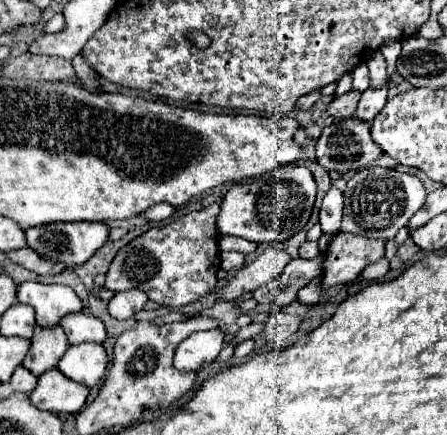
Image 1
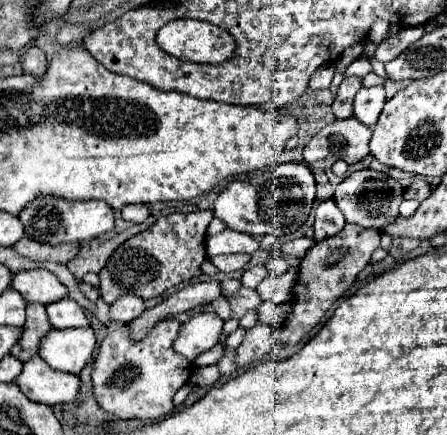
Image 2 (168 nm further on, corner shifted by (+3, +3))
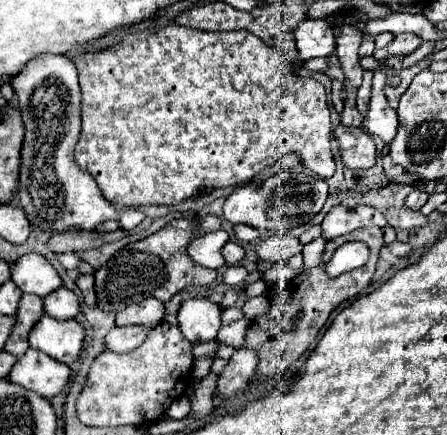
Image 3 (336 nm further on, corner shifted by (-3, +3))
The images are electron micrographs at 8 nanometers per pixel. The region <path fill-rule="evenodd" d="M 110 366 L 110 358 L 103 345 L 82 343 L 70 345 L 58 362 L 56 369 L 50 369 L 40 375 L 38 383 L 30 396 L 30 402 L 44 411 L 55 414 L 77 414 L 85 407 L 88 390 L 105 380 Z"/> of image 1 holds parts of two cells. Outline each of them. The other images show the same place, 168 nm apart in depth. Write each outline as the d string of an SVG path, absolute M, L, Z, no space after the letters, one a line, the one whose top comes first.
M82 343L70 345L57 368L68 379L91 388L105 380L109 366L110 358L103 345Z
M58 368L40 375L30 396L30 402L55 414L77 414L85 407L89 387L68 379Z

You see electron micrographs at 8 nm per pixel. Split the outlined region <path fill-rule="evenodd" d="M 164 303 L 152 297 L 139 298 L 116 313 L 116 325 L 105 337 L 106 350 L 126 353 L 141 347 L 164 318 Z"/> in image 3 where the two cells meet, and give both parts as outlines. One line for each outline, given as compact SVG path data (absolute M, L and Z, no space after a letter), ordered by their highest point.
M152 297L139 298L116 313L117 326L144 325L156 327L164 318L164 303Z
M139 324L129 326L115 325L105 337L105 348L117 353L131 352L141 347L141 344L151 335L153 329L154 327Z

